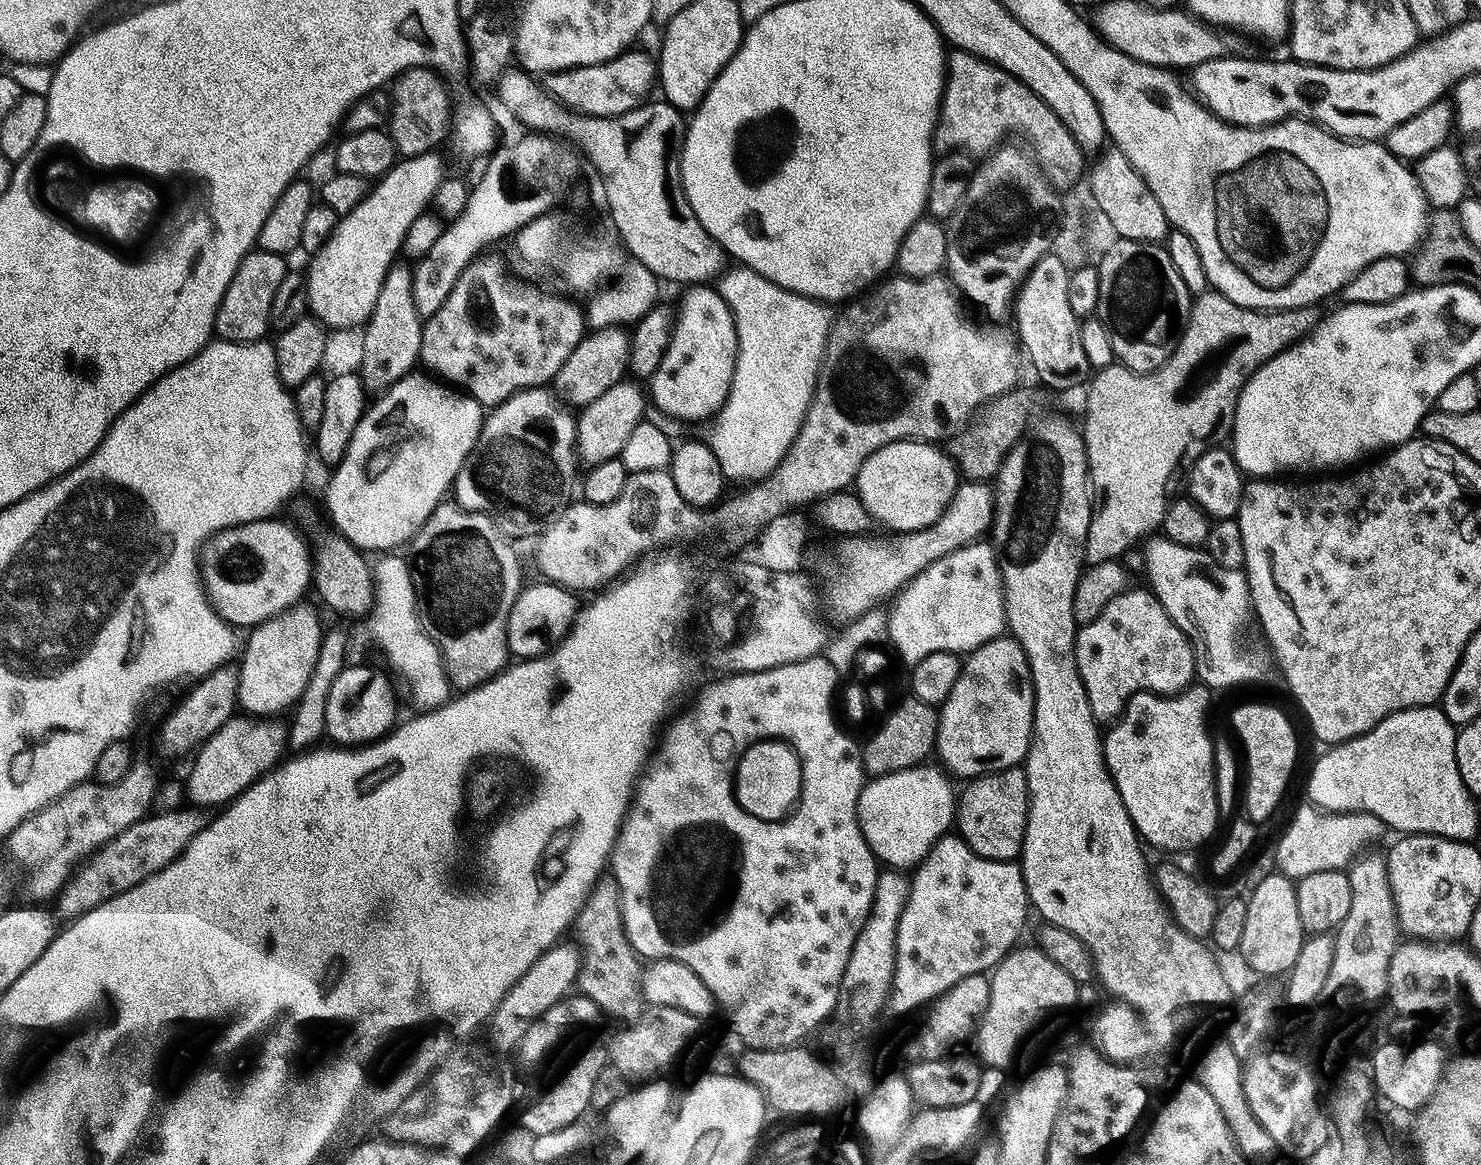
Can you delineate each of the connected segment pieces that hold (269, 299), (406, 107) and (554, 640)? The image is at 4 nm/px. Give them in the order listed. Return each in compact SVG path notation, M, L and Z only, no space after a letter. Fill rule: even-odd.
M259 250L247 252L242 262L238 262L238 270L234 270L234 278L230 278L230 286L226 286L226 294L222 294L222 302L218 306L214 332L219 339L235 344L253 344L254 341L267 337L274 293L282 278L290 271L289 265L284 263L285 257Z
M408 68L391 81L392 105L386 131L401 157L426 154L439 149L439 144L449 139L454 103L452 104L452 96L443 82L445 83L441 73L433 72L431 68Z
M551 582L530 583L520 589L505 626L509 653L516 658L543 656L568 635L578 611L577 597L569 589Z

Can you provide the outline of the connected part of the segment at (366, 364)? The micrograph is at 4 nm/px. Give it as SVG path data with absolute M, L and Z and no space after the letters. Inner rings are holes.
M404 262L393 263L388 268L374 310L364 326L364 349L358 375L369 393L383 392L413 371L419 361L423 321L413 298L412 273L413 269Z

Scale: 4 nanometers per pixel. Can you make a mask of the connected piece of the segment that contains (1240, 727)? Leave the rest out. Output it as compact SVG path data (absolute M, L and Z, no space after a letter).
M1272 704L1238 705L1232 712L1232 728L1244 747L1244 768L1248 771L1244 780L1243 815L1260 826L1275 814L1288 788L1288 779L1296 764L1296 732L1287 714Z

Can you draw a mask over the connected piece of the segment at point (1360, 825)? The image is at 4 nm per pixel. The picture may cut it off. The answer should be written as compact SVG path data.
M1315 806L1300 808L1288 829L1274 844L1275 867L1289 878L1299 878L1315 871L1347 869L1365 846L1372 846L1382 833L1378 818L1368 812L1325 812Z

